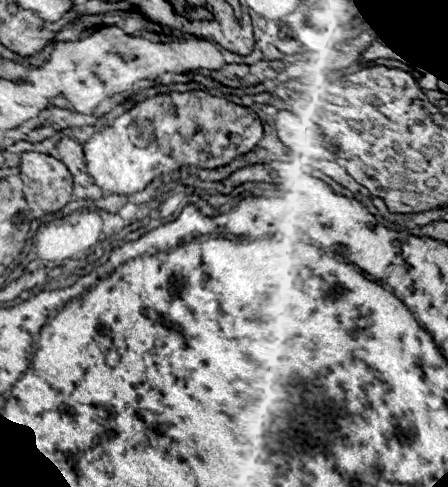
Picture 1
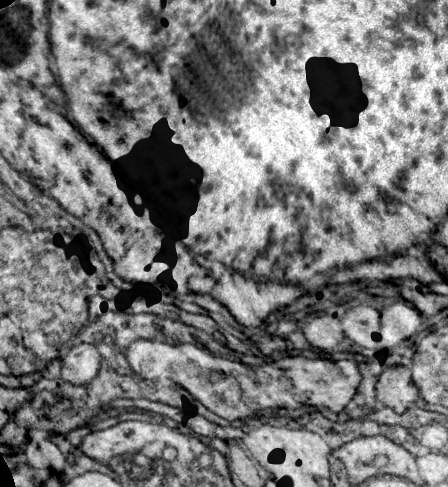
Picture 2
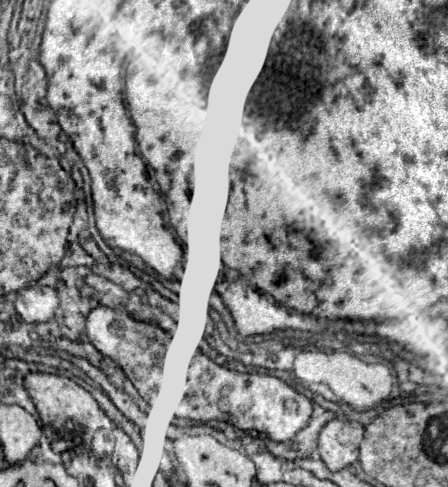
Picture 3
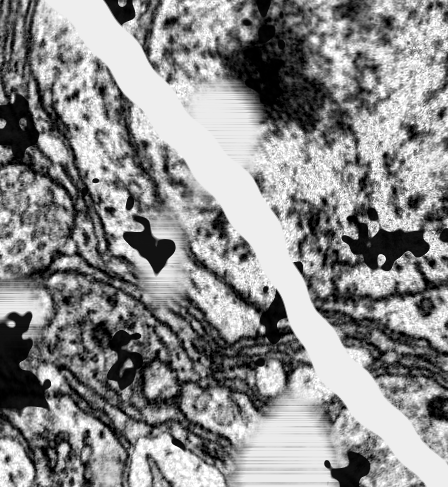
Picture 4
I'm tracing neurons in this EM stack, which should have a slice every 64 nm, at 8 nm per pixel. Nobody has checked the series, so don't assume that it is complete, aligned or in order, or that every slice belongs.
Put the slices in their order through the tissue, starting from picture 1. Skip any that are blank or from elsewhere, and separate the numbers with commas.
1, 3, 2, 4

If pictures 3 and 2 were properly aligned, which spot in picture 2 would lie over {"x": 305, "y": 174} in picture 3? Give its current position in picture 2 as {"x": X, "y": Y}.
{"x": 275, "y": 139}

